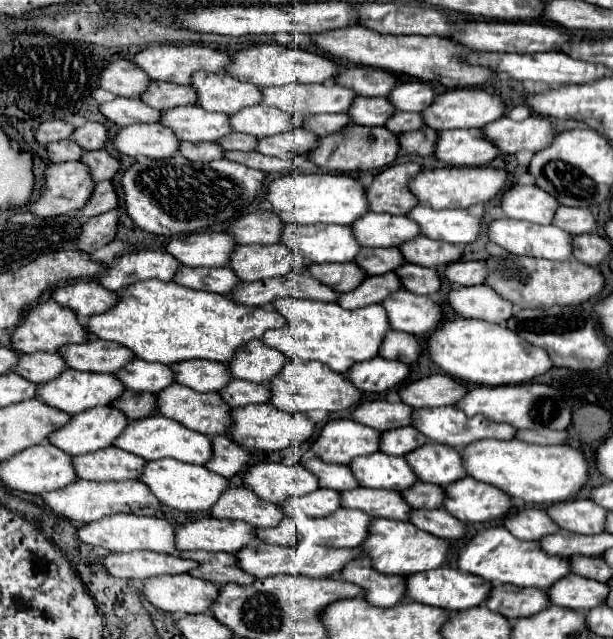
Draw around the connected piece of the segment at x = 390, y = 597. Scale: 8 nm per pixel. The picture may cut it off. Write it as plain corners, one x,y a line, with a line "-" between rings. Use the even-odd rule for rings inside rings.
359,558
359,562
351,562
343,574
337,574
341,580
353,582
363,588
363,598
373,606
395,606
405,598
405,578
381,574
371,568
369,558

